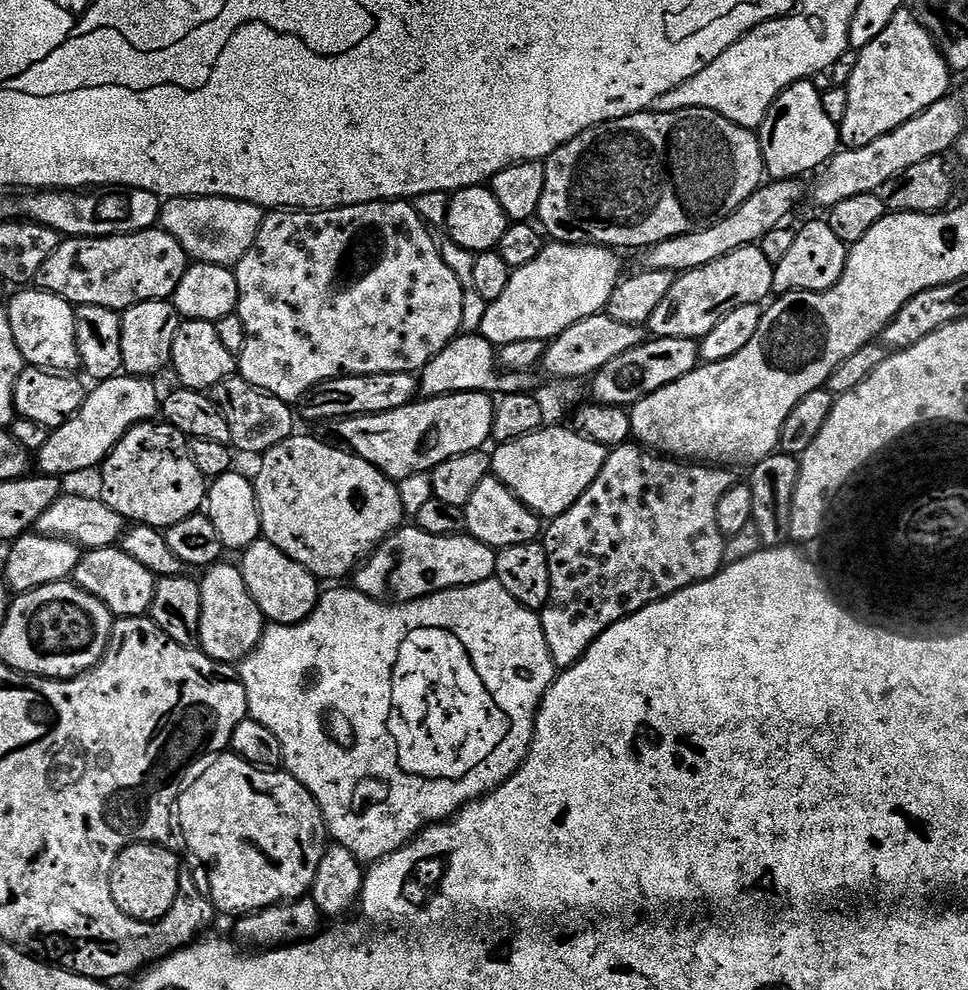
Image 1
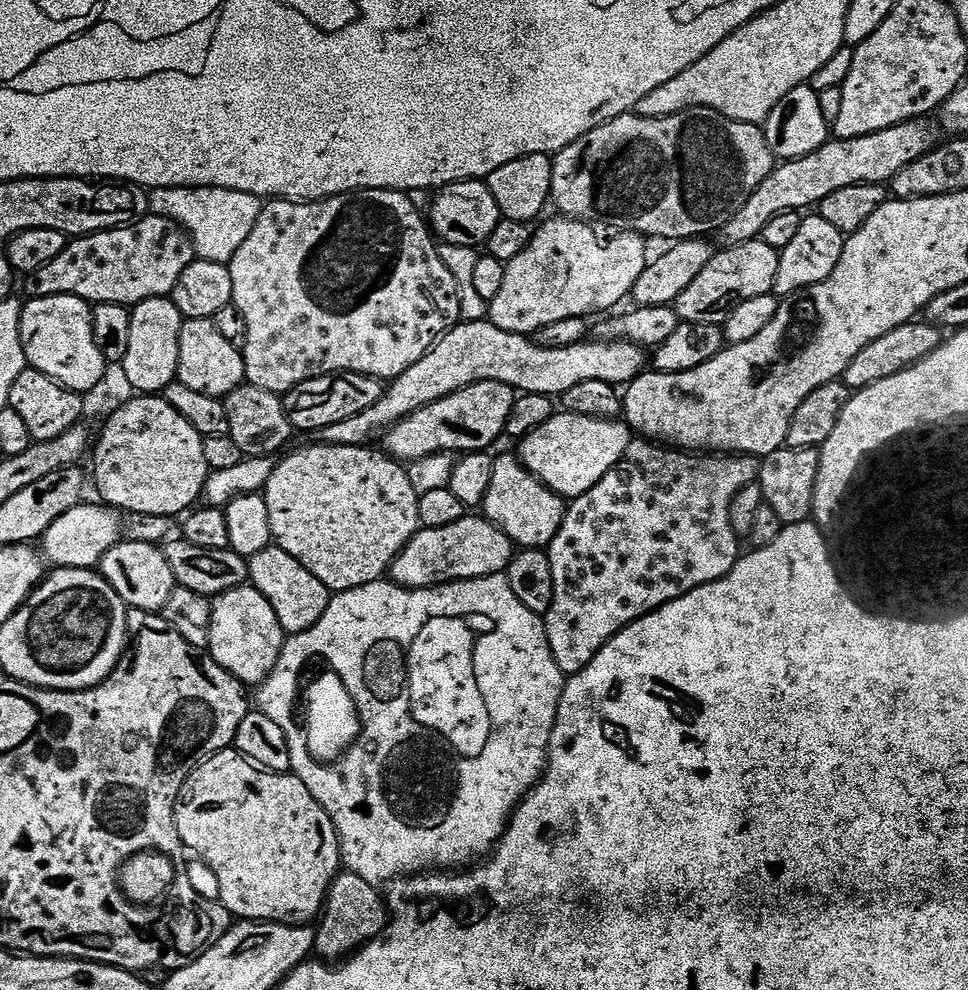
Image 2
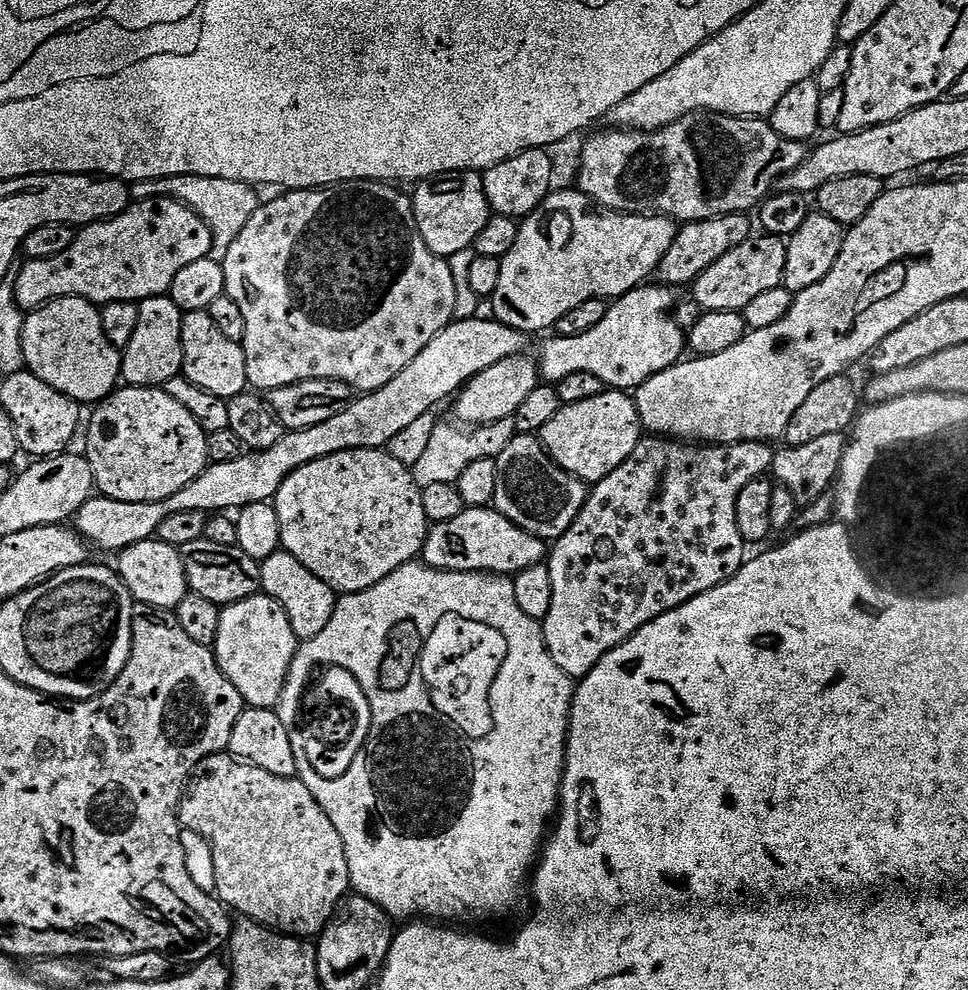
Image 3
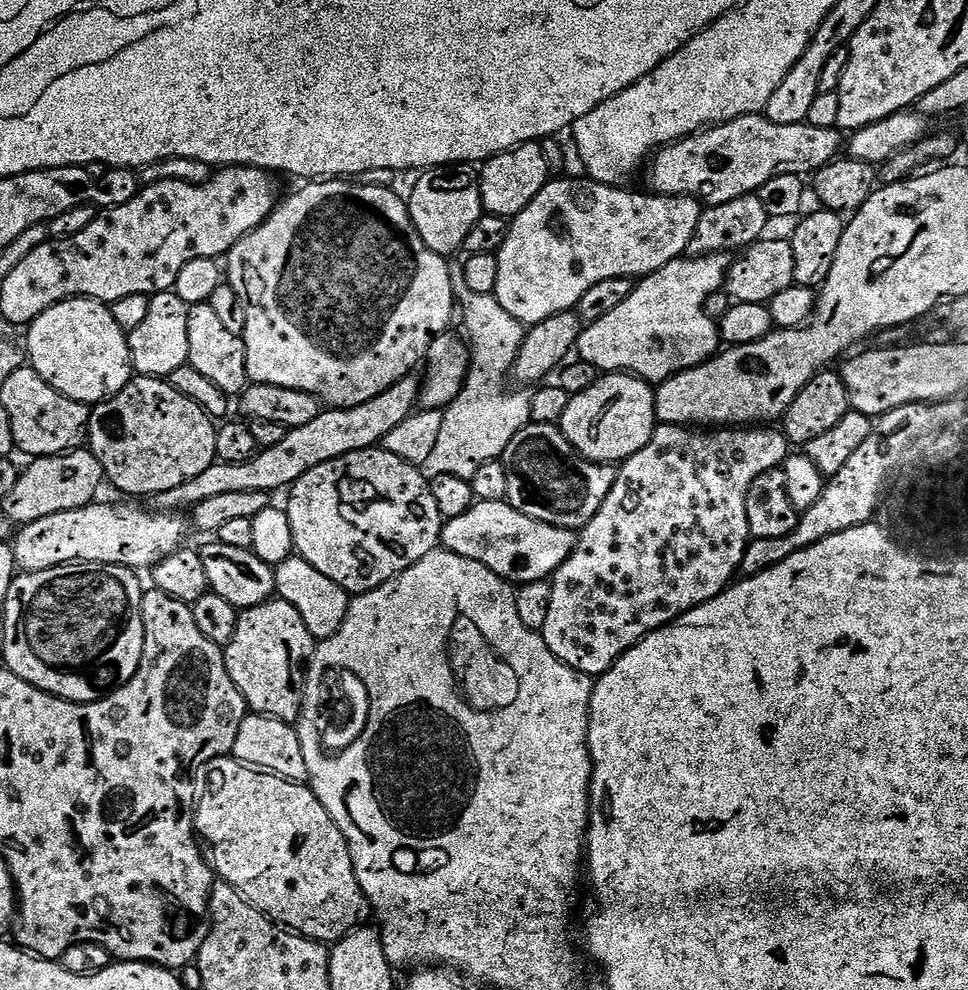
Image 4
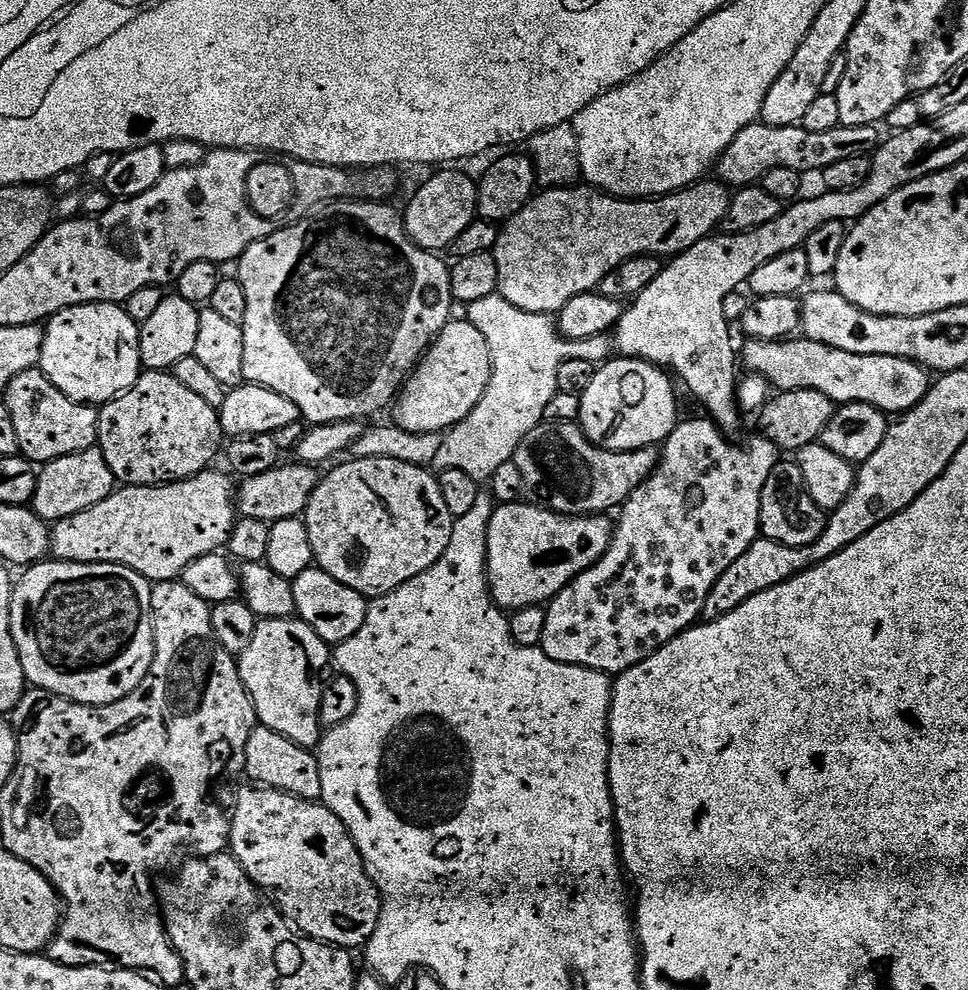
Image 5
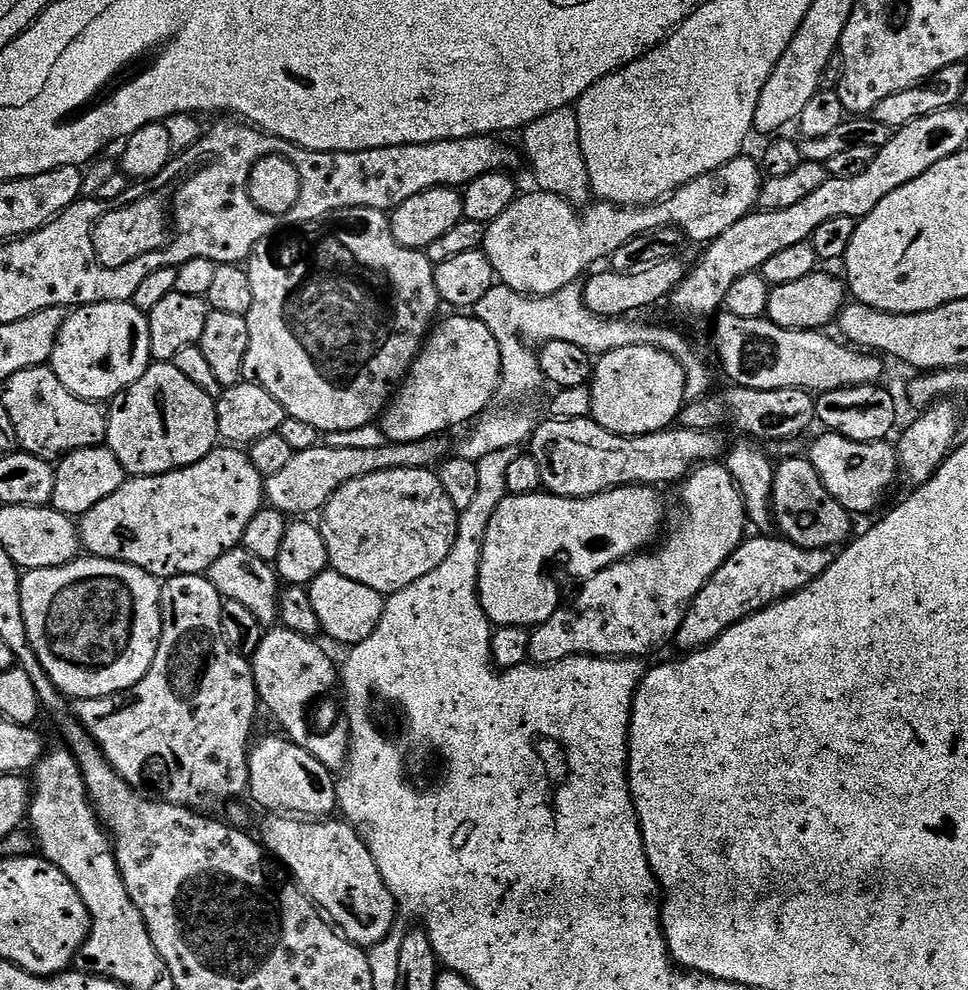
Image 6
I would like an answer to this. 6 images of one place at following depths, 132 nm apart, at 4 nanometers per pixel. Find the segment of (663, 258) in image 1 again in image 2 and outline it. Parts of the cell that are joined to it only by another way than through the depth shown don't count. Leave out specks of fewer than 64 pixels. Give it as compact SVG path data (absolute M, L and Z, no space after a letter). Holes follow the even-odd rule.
M917 118L886 130L878 130L874 134L866 134L862 138L832 138L814 154L777 163L766 182L762 182L762 186L758 186L758 190L746 198L746 206L742 206L742 210L738 210L738 214L734 214L734 218L724 225L722 236L728 239L729 245L745 244L757 239L763 233L766 222L778 218L778 214L803 213L815 209L822 198L834 194L834 190L859 184L887 185L894 174L902 170L902 166L910 166L910 162L922 158L937 147L938 139L932 133L931 126L924 123L928 122Z

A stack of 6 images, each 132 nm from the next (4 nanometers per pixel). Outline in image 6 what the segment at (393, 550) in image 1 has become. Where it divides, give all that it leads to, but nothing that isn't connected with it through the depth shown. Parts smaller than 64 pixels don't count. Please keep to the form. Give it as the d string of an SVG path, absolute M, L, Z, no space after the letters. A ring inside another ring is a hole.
M641 486L615 488L577 500L571 500L569 496L554 496L544 490L525 496L505 496L504 501L494 510L490 526L484 530L480 559L480 601L488 619L496 626L505 624L535 629L545 624L562 606L560 580L552 571L573 576L576 582L583 582L606 570L611 564L627 560L655 545L661 535L660 523L664 520L664 504L656 492L659 491L655 487Z

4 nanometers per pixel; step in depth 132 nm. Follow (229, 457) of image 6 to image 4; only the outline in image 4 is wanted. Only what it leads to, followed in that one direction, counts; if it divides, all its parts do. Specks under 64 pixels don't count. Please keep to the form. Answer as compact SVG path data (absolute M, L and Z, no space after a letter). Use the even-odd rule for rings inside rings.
M93 502L85 508L66 510L62 514L50 514L50 518L38 518L38 522L23 525L15 533L11 541L12 553L20 572L41 572L57 568L63 564L117 564L133 570L151 570L156 565L170 558L170 554L185 547L184 535L190 532L189 525L183 515L176 512L147 512L144 508L131 508L128 504L120 504L115 508L112 504Z

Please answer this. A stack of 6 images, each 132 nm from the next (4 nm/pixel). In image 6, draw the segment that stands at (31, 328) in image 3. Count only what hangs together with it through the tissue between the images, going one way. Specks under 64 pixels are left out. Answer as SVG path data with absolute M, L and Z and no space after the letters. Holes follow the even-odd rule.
M98 302L84 308L69 311L66 322L58 334L58 342L52 351L50 366L58 374L58 382L66 386L78 398L97 402L111 401L119 392L125 392L153 363L150 350L150 326L147 315L139 312L131 302Z

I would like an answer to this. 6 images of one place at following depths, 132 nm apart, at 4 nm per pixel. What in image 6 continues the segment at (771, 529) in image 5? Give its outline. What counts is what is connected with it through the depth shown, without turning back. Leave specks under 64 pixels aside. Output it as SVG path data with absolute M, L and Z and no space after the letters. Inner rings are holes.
M784 458L776 464L772 514L778 532L780 528L779 535L800 548L836 550L847 545L853 535L853 513L847 512L842 502L838 502L838 498L826 490L818 470L814 470L808 458Z

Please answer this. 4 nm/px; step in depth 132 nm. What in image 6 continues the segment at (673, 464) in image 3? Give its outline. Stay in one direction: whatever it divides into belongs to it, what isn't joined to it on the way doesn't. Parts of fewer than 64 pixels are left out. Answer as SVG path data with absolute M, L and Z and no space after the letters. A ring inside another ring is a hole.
M713 462L710 464L701 464L696 468L684 481L679 485L680 491L680 508L684 513L677 518L672 524L672 529L663 537L662 543L655 550L657 552L649 551L647 554L637 554L627 560L620 560L616 564L611 564L606 570L602 570L598 574L594 574L590 579L583 581L579 585L580 593L576 596L576 601L569 606L561 606L552 617L546 621L545 624L539 625L532 632L532 637L528 643L528 658L531 663L537 666L551 666L553 664L560 664L563 660L569 660L572 656L598 656L601 658L645 658L651 654L655 648L660 648L664 643L671 641L675 637L676 631L680 629L680 624L684 620L685 614L688 613L689 608L692 607L692 599L702 590L702 586L706 586L709 578L717 572L720 567L727 562L730 554L734 554L734 550L740 544L744 543L746 533L744 528L749 527L748 515L744 509L744 503L740 497L740 491L736 488L734 478L727 470L723 463Z

